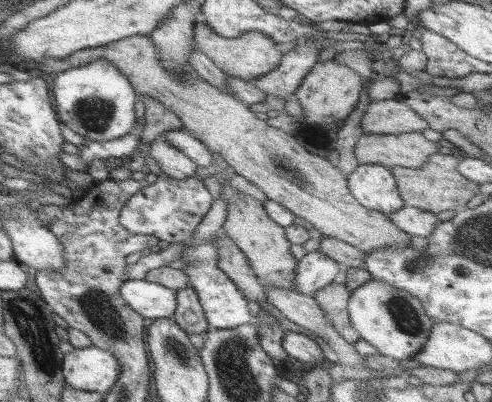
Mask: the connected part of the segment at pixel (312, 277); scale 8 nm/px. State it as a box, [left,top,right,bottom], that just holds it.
[294,252,343,296]

